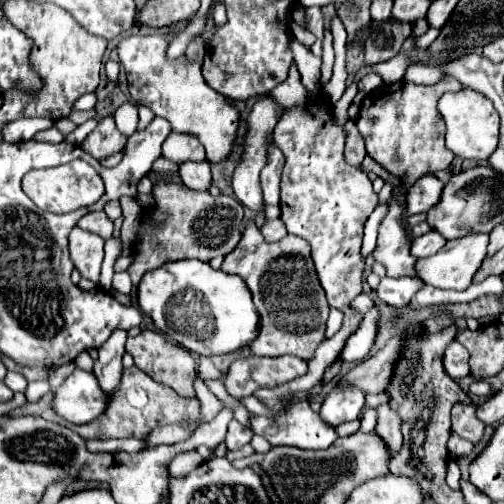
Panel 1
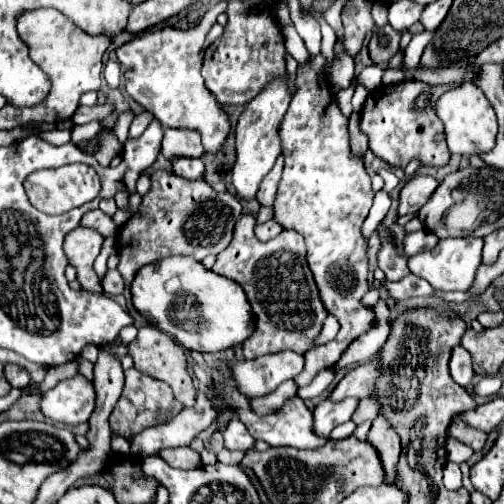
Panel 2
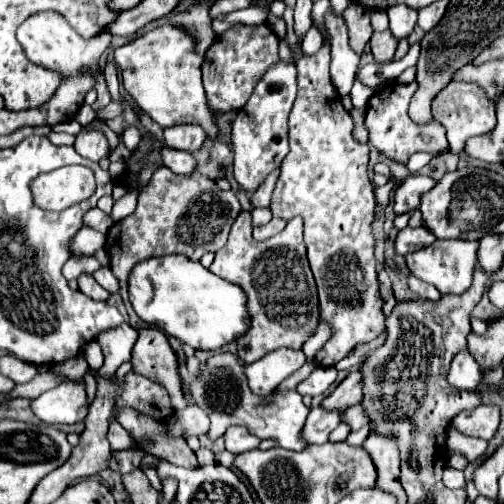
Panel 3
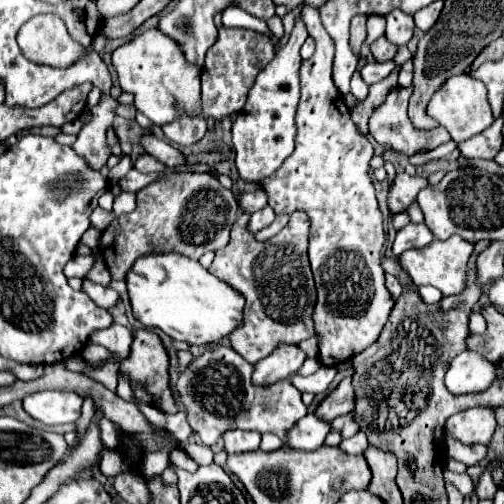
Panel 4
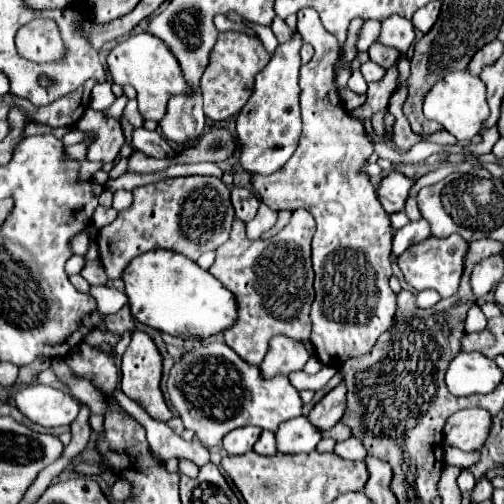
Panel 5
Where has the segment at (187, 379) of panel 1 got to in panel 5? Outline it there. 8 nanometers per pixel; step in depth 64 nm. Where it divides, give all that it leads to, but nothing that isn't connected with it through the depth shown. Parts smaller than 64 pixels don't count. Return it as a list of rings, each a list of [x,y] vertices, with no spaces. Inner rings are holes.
[[[140,330],[132,332],[132,342],[128,344],[128,348],[122,356],[120,370],[122,370],[120,390],[128,398],[138,400],[154,420],[166,422],[166,420],[172,418],[172,410],[168,408],[168,404],[164,400],[164,394],[162,394],[162,388],[160,388],[160,382],[162,382],[162,356],[160,356],[156,344],[152,342],[152,338],[146,332],[140,332]]]

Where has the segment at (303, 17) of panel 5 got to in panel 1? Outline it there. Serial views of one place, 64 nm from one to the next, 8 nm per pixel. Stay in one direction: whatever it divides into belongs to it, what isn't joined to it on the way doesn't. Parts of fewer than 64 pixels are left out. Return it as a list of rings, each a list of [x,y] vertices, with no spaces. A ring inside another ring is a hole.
[[[310,94],[310,104],[286,110],[280,122],[274,126],[274,142],[286,156],[280,192],[280,218],[284,220],[290,234],[304,238],[312,246],[312,260],[316,264],[320,282],[326,288],[328,302],[332,308],[342,310],[346,318],[342,328],[330,340],[324,340],[318,346],[316,356],[308,364],[306,376],[276,388],[258,390],[254,394],[266,408],[278,406],[280,400],[288,394],[314,388],[322,380],[326,366],[340,356],[348,336],[358,328],[362,316],[350,310],[348,304],[362,292],[364,258],[360,254],[360,246],[364,238],[364,222],[378,202],[370,178],[360,168],[346,164],[344,130],[334,124],[332,108],[324,106],[320,96]]]

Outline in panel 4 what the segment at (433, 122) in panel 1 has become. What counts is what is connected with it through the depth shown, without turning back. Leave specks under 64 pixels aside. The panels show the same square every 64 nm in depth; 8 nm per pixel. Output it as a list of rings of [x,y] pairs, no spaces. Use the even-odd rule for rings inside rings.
[[[402,86],[392,88],[390,94],[386,96],[386,100],[372,112],[370,122],[368,122],[370,134],[372,134],[372,138],[374,138],[380,146],[384,146],[384,148],[388,148],[388,150],[400,148],[400,150],[404,150],[404,152],[400,152],[400,154],[406,154],[406,156],[412,156],[412,154],[416,154],[416,152],[420,152],[420,150],[434,150],[434,148],[438,148],[440,144],[448,142],[448,132],[444,132],[444,128],[440,128],[440,126],[436,126],[436,128],[432,128],[432,130],[418,130],[418,128],[414,128],[414,126],[410,124],[408,114],[406,114],[410,94],[412,94],[412,88],[402,88]]]

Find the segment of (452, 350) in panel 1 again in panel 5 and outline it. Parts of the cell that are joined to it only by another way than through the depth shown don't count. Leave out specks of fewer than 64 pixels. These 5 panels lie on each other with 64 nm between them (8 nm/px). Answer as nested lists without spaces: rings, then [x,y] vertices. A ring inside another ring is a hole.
[[[460,352],[448,366],[450,394],[488,394],[502,380],[502,370],[480,352]]]

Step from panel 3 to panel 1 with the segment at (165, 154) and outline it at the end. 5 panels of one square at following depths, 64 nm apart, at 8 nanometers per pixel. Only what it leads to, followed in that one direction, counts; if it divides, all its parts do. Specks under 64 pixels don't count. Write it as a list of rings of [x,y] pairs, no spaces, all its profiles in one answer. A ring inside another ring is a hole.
[[[202,162],[202,164],[180,164],[180,180],[190,190],[198,190],[198,192],[210,190],[210,186],[212,186],[210,164],[208,162]]]

